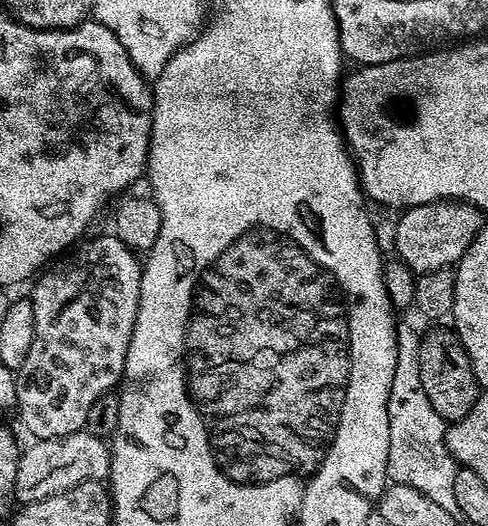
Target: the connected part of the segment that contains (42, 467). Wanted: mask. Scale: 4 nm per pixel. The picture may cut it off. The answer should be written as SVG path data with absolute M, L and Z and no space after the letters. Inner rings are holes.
M89 430L74 434L55 436L52 440L36 440L20 453L20 469L16 479L16 496L24 502L45 500L59 492L70 490L84 484L87 480L104 482L112 471L112 454L107 443L104 444Z

